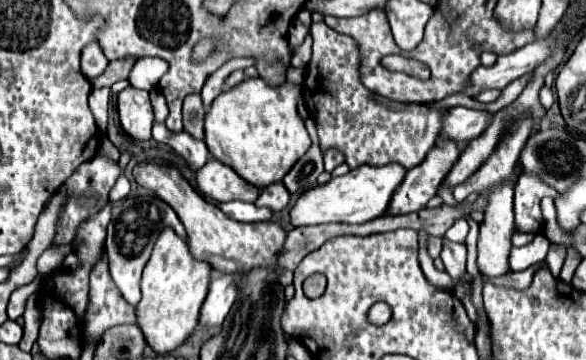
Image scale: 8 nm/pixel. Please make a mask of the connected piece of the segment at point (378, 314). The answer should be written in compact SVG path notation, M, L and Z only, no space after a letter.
M377 302L368 312L368 322L374 322L376 326L386 324L391 318L392 312L390 306L385 302Z

